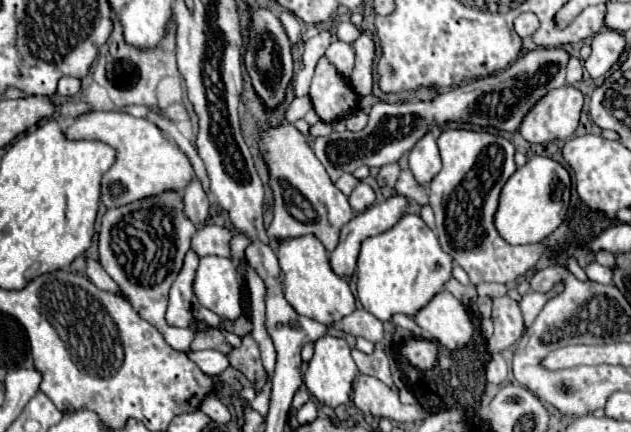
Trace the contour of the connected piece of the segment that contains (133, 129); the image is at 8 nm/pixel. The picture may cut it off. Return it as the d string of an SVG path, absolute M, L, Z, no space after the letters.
M90 110L74 118L74 122L64 128L64 136L68 140L100 140L116 150L116 160L102 178L100 200L106 208L118 208L134 200L154 196L154 192L164 192L166 188L182 190L190 182L192 168L186 154L168 142L146 118L134 118L114 110Z

